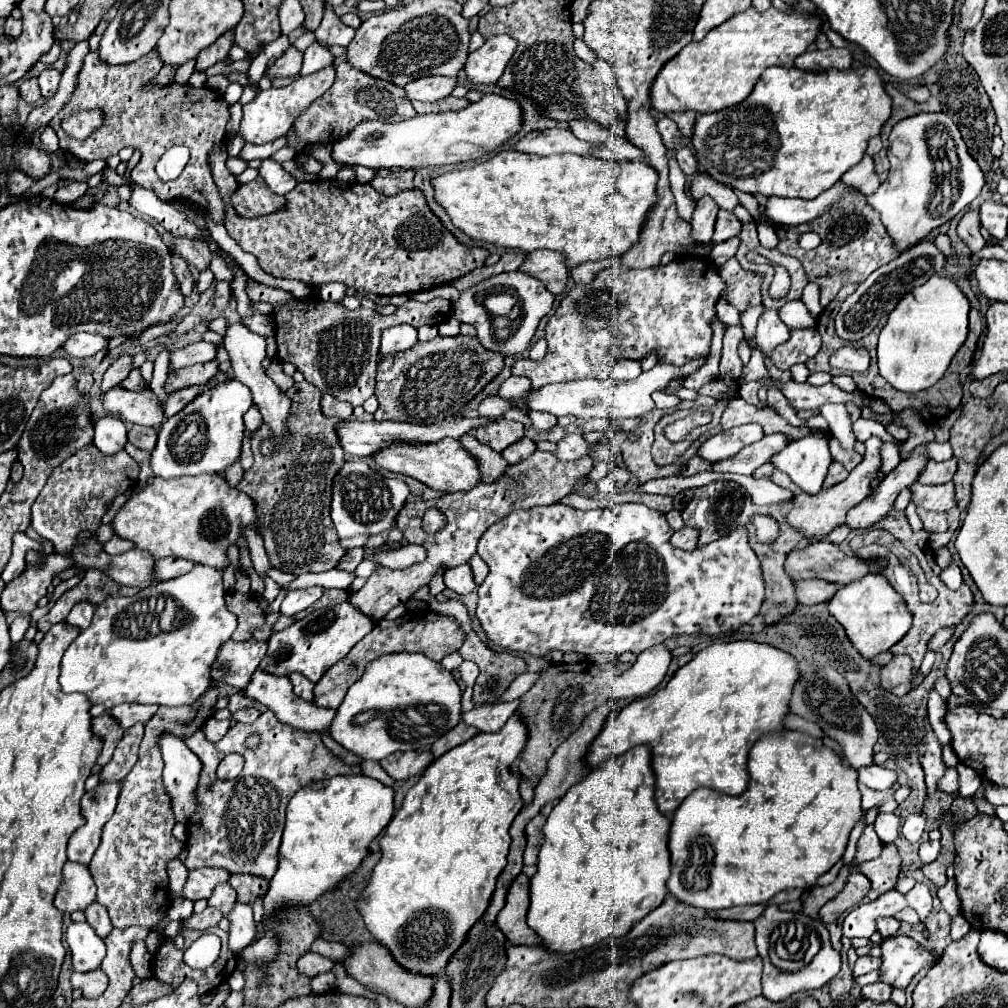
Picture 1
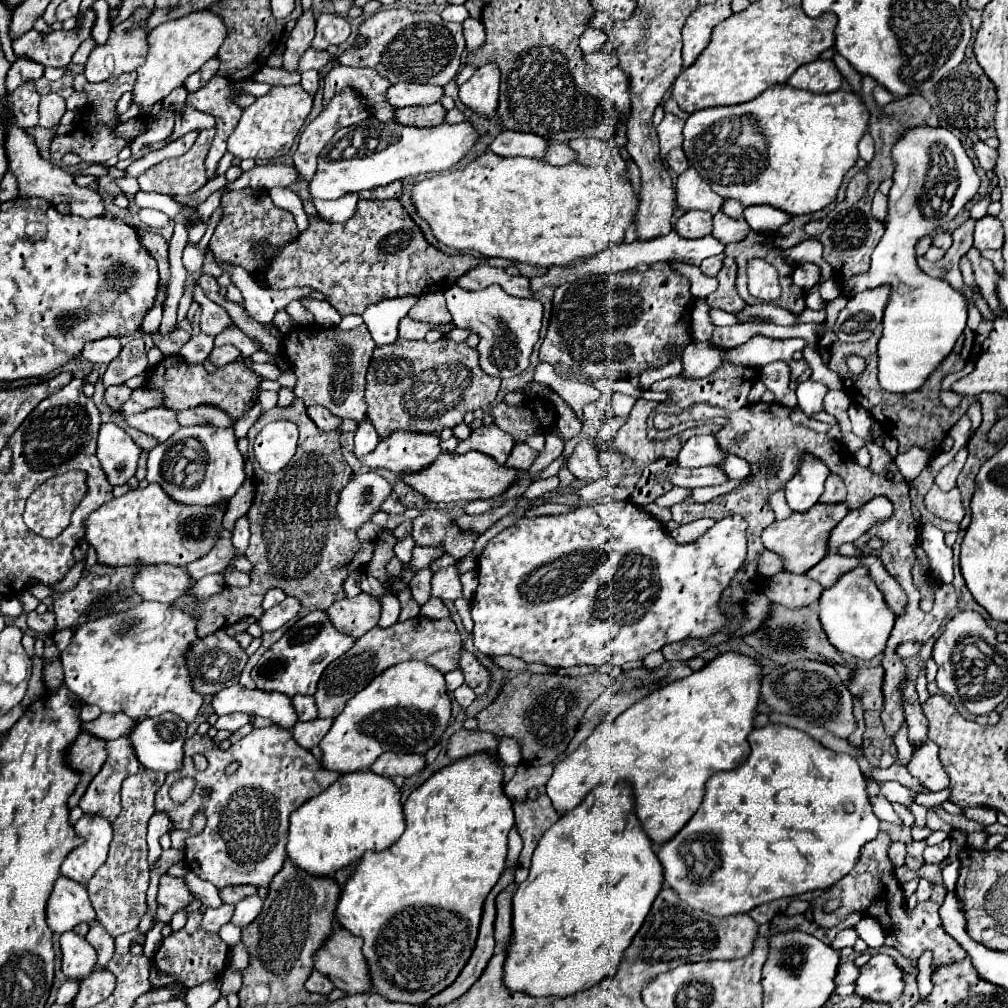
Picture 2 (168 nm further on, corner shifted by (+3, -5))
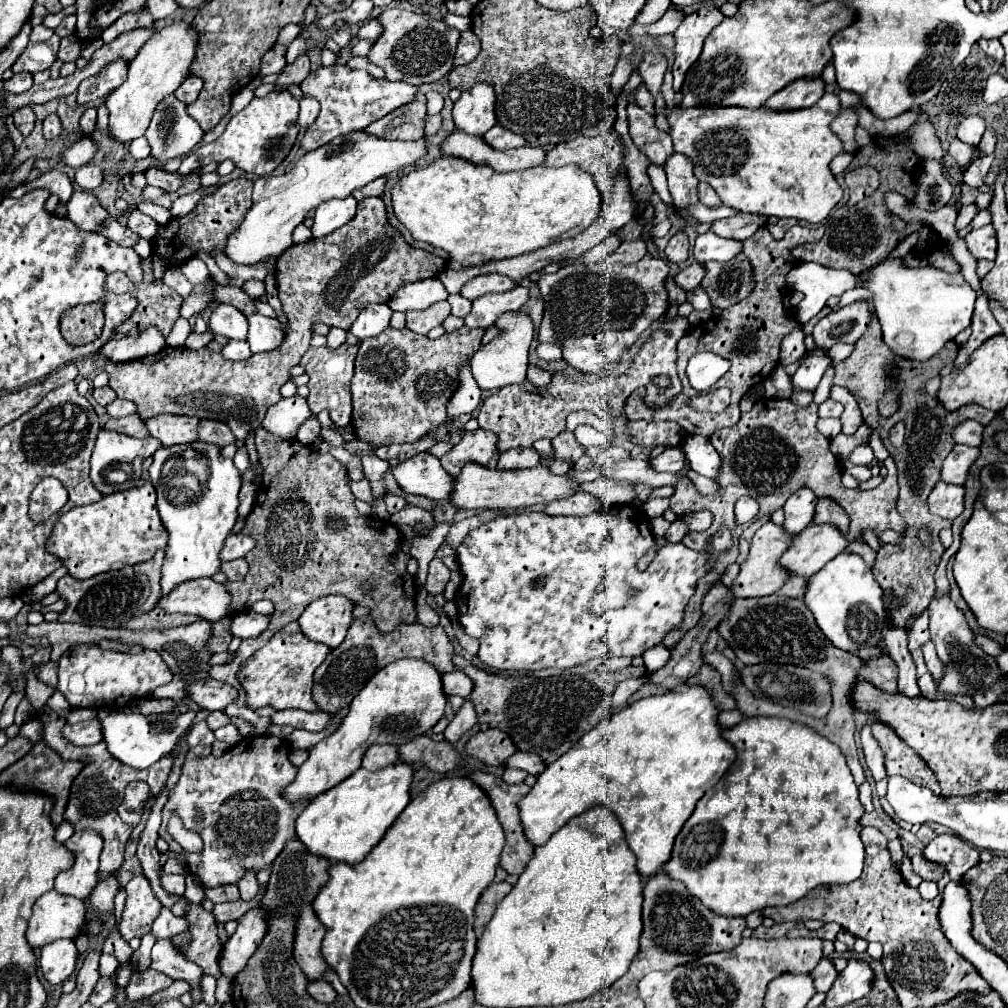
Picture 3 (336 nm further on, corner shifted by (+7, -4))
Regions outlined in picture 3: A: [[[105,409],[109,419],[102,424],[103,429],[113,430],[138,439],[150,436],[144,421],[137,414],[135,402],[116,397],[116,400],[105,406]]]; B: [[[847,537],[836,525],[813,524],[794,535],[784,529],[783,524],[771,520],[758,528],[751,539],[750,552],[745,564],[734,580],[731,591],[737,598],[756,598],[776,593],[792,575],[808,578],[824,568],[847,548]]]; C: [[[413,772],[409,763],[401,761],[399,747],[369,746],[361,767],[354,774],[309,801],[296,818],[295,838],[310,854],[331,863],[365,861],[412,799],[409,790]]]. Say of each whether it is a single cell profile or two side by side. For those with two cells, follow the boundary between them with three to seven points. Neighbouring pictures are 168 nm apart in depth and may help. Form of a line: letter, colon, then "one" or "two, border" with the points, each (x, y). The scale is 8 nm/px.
A: two, border (136, 414), (133, 413), (124, 417), (109, 417)
B: two, border (797, 535), (789, 548), (780, 557), (781, 564), (793, 574)
C: two, border (400, 761), (376, 770), (360, 767)

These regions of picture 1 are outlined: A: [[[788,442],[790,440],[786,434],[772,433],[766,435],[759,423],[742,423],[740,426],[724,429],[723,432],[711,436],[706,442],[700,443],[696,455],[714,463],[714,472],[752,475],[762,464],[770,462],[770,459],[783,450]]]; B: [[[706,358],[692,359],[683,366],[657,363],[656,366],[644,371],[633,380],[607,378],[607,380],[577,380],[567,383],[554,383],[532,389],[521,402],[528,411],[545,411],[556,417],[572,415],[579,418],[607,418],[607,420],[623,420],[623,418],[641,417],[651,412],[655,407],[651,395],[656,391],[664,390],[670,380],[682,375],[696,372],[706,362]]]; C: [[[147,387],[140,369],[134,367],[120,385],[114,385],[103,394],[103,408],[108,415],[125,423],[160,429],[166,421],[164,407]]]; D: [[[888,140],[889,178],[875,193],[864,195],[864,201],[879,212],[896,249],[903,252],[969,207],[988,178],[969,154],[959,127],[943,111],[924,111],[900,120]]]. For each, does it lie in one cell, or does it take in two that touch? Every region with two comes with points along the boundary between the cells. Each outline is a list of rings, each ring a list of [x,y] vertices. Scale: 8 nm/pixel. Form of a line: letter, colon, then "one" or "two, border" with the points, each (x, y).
A: two, border (765, 435), (746, 445), (731, 457), (720, 459), (714, 463)
B: one
C: two, border (120, 384), (123, 388), (134, 391), (146, 388)
D: one

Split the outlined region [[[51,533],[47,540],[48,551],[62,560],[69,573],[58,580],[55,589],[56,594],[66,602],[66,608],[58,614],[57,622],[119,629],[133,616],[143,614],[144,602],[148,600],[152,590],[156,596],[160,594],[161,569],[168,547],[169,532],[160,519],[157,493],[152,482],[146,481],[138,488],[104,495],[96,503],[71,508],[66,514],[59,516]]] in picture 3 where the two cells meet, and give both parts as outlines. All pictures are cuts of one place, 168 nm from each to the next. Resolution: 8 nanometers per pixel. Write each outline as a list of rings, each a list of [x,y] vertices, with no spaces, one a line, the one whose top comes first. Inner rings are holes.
[[[149,481],[138,488],[104,495],[96,503],[71,508],[59,516],[51,533],[48,551],[58,556],[69,576],[77,580],[152,560],[156,552],[166,551],[169,540],[169,532],[160,519],[155,487]]]
[[[158,551],[152,560],[124,567],[119,571],[97,574],[87,580],[77,580],[69,575],[62,576],[58,580],[55,591],[66,602],[66,608],[64,608],[64,612],[58,614],[57,622],[119,629],[133,616],[143,614],[144,602],[148,600],[152,590],[156,596],[160,594],[161,569],[164,558],[165,551]]]

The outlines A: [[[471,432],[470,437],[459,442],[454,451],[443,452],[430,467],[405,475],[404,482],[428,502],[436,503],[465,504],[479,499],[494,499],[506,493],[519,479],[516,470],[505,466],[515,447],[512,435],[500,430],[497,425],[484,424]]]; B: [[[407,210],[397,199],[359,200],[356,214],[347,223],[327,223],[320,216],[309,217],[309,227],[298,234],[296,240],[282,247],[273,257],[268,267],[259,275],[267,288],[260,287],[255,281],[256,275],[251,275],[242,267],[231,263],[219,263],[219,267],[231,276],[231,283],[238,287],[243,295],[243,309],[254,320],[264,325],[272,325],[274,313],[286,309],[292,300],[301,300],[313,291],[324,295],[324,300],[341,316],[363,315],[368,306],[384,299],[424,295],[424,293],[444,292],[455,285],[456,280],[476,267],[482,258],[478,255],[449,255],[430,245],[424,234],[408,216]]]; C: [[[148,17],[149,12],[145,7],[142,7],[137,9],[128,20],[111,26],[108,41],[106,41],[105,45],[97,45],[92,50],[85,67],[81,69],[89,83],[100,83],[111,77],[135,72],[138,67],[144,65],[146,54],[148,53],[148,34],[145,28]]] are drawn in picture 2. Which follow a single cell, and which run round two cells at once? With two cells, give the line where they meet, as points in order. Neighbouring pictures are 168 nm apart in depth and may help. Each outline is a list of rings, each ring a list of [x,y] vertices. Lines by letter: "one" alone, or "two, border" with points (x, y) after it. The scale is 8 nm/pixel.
A: two, border (450, 454), (477, 450), (504, 465)
B: two, border (267, 288), (283, 289), (293, 286), (304, 286), (313, 290)
C: one

